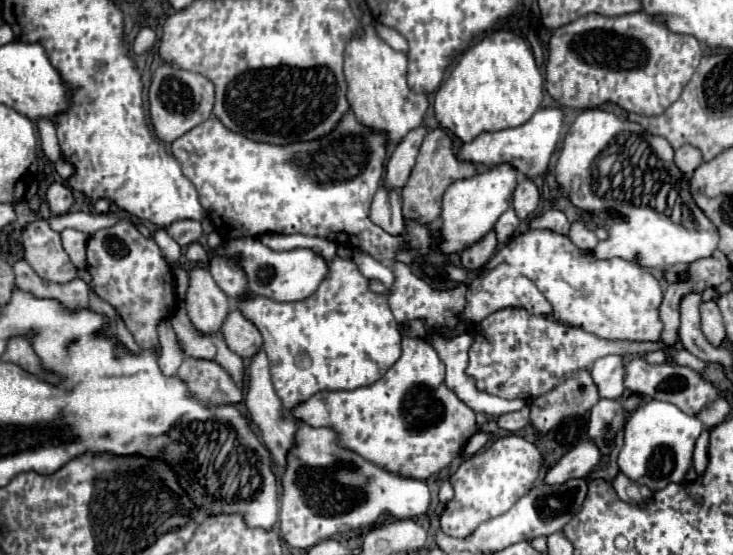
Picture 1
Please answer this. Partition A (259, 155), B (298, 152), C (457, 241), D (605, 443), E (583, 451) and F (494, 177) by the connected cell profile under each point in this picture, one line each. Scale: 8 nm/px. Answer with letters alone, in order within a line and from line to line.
A B
C F
D
E

